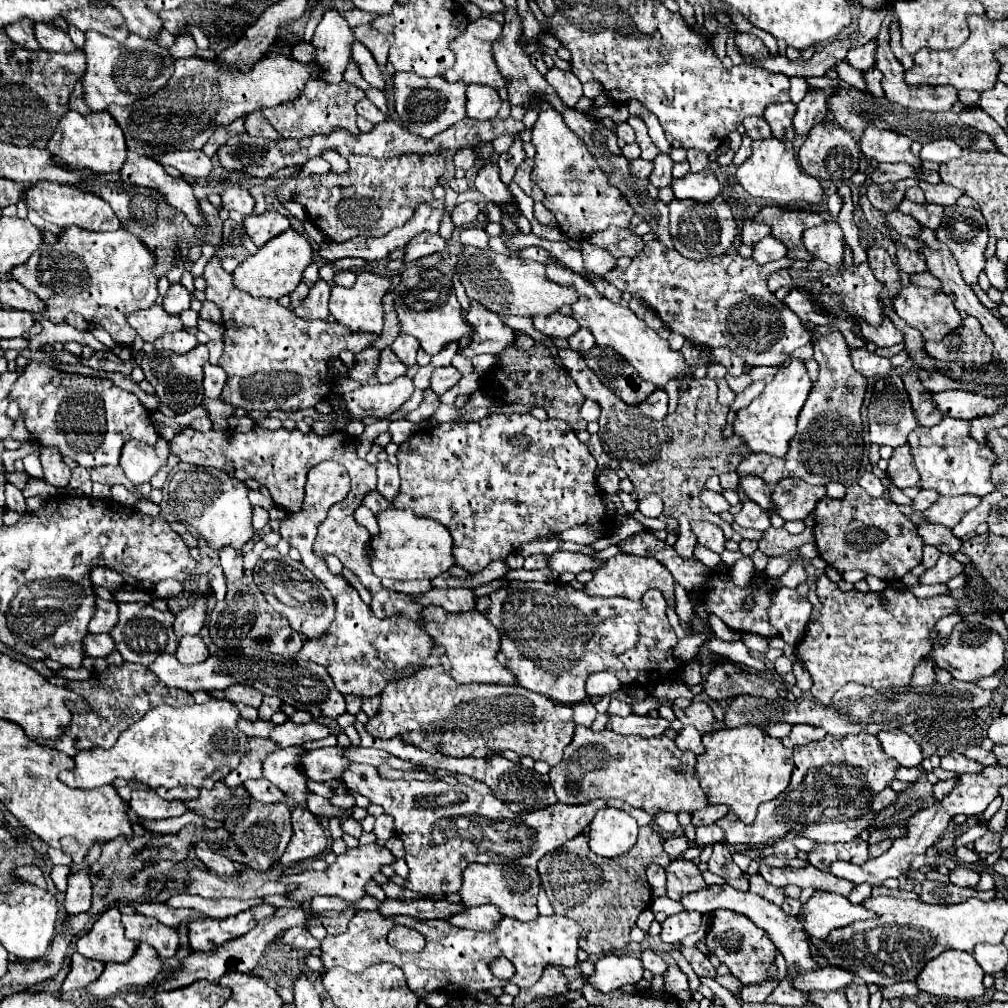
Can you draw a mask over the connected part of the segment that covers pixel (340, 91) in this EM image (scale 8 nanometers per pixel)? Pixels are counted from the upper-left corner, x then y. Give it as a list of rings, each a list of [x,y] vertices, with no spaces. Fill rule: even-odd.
[[[308,81],[306,91],[300,99],[294,103],[284,103],[276,109],[264,109],[264,117],[270,121],[270,125],[284,137],[284,139],[300,139],[300,137],[312,137],[312,135],[330,135],[336,131],[336,127],[344,127],[350,135],[358,135],[360,129],[356,125],[356,103],[360,99],[366,99],[366,93],[358,87],[352,87],[350,83],[322,83],[322,81]]]

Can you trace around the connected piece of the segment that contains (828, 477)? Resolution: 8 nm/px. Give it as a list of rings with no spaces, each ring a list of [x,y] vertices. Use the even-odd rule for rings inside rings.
[[[812,333],[812,347],[814,359],[820,365],[820,377],[798,415],[798,433],[792,437],[786,457],[778,459],[764,453],[752,453],[738,465],[738,475],[758,475],[768,485],[784,477],[800,477],[812,485],[826,485],[830,481],[850,485],[858,479],[864,453],[860,407],[868,387],[866,377],[852,367],[848,343],[842,333]]]

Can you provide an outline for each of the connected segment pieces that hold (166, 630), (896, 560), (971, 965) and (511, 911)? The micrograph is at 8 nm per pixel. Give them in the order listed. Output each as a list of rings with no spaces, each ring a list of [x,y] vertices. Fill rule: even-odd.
[[[118,603],[120,609],[120,621],[112,629],[112,639],[116,641],[116,649],[128,663],[140,663],[148,665],[154,663],[154,659],[162,653],[176,653],[176,635],[172,631],[174,615],[170,611],[160,613],[152,605],[146,603]]]
[[[858,483],[846,489],[846,497],[824,497],[816,505],[818,521],[814,527],[816,545],[820,557],[840,573],[860,569],[868,575],[876,575],[886,583],[900,581],[922,559],[924,541],[920,539],[916,525],[900,511],[890,499],[886,489],[882,497],[870,497]]]
[[[944,951],[938,957],[934,957],[932,961],[926,963],[926,967],[922,969],[922,973],[916,979],[916,985],[920,987],[920,991],[934,995],[934,997],[942,997],[942,999],[956,999],[956,1001],[972,1001],[972,999],[980,999],[986,993],[986,987],[982,983],[984,971],[982,967],[976,963],[976,959],[972,957],[972,953],[966,951]]]
[[[470,863],[464,869],[464,883],[460,889],[462,903],[466,907],[476,907],[476,905],[498,905],[504,915],[520,919],[520,921],[530,921],[536,919],[538,909],[536,909],[536,899],[540,893],[540,875],[536,869],[530,867],[516,867],[516,865],[502,865],[502,863]]]

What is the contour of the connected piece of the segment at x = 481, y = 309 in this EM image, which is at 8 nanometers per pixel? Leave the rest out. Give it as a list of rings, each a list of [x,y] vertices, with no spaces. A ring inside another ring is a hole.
[[[472,301],[468,321],[476,329],[470,345],[462,351],[464,357],[474,357],[480,353],[500,353],[508,343],[514,343],[516,333],[506,323],[500,321],[496,313],[486,309],[484,305]]]

